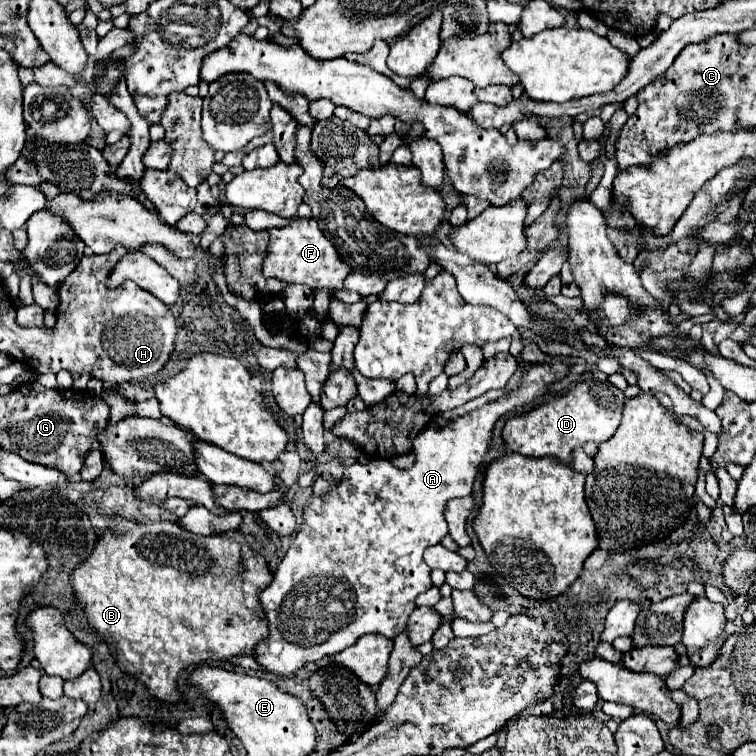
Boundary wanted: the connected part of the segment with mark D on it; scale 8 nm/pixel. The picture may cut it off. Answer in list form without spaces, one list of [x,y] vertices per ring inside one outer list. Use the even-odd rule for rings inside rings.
[[[593,379],[593,395],[591,381],[581,381],[575,385],[575,395],[569,391],[565,395],[551,397],[527,413],[509,417],[503,427],[503,441],[513,453],[521,453],[525,457],[555,457],[569,465],[571,451],[575,447],[583,447],[587,441],[603,443],[613,437],[621,421],[623,405],[623,391],[619,391],[609,381]]]

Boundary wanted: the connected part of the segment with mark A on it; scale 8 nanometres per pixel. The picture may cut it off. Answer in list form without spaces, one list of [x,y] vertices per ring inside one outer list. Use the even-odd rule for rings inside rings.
[[[557,359],[535,361],[525,373],[517,391],[491,401],[463,417],[457,417],[443,429],[427,427],[413,439],[415,463],[407,469],[395,467],[389,459],[371,459],[371,463],[353,463],[343,471],[343,483],[331,489],[323,497],[311,497],[305,507],[303,525],[297,531],[287,555],[281,559],[273,581],[259,591],[259,603],[269,621],[269,637],[255,645],[251,657],[263,671],[291,675],[303,669],[307,663],[315,663],[325,655],[341,653],[351,647],[361,635],[379,633],[387,639],[395,639],[405,623],[407,615],[415,609],[419,593],[431,589],[431,569],[423,561],[427,547],[437,545],[447,535],[447,501],[471,495],[471,487],[483,455],[489,449],[489,439],[497,419],[519,405],[533,403],[545,395],[545,385],[565,377],[569,365]]]

